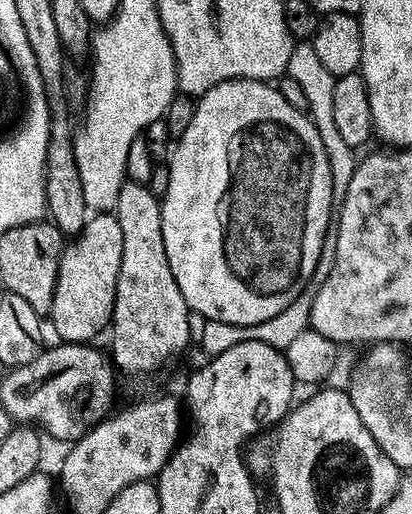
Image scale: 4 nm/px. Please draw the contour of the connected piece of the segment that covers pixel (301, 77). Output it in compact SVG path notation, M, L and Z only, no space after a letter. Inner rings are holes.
M299 41L293 46L291 58L289 59L287 72L288 78L297 81L302 86L303 93L306 94L308 103L308 114L319 133L319 139L323 142L324 152L327 153L328 168L331 169L332 181L332 212L329 215L327 231L324 234L323 247L320 250L318 264L311 275L310 281L304 287L303 292L287 305L282 313L277 313L268 321L260 322L257 325L241 326L230 325L223 321L206 320L201 326L201 347L207 357L226 352L234 345L242 344L243 341L262 341L280 351L284 351L297 336L309 327L311 305L319 289L323 287L325 281L330 276L332 266L335 265L336 246L339 243L339 217L342 213L343 200L347 197L348 186L351 185L351 178L358 165L356 150L344 143L343 137L336 128L336 122L332 114L332 94L334 92L334 81L336 77L329 73L325 66L315 54L312 42Z

